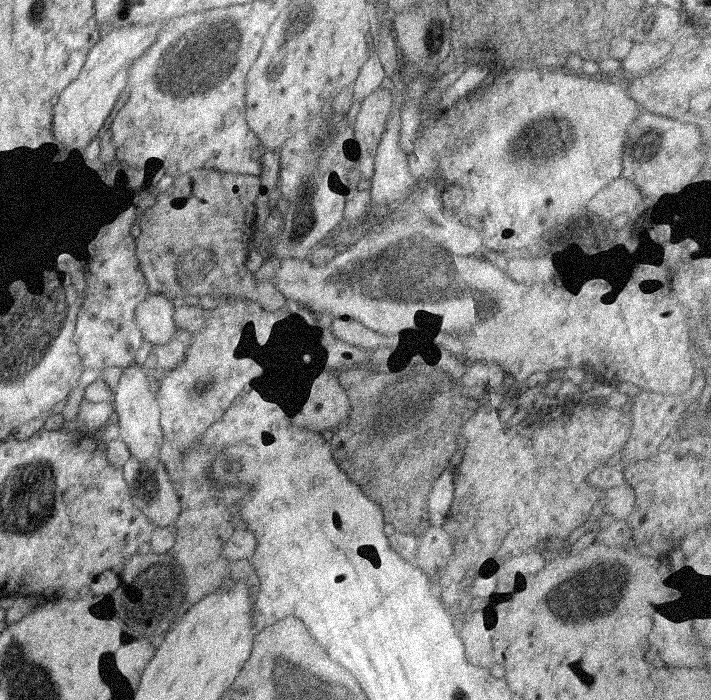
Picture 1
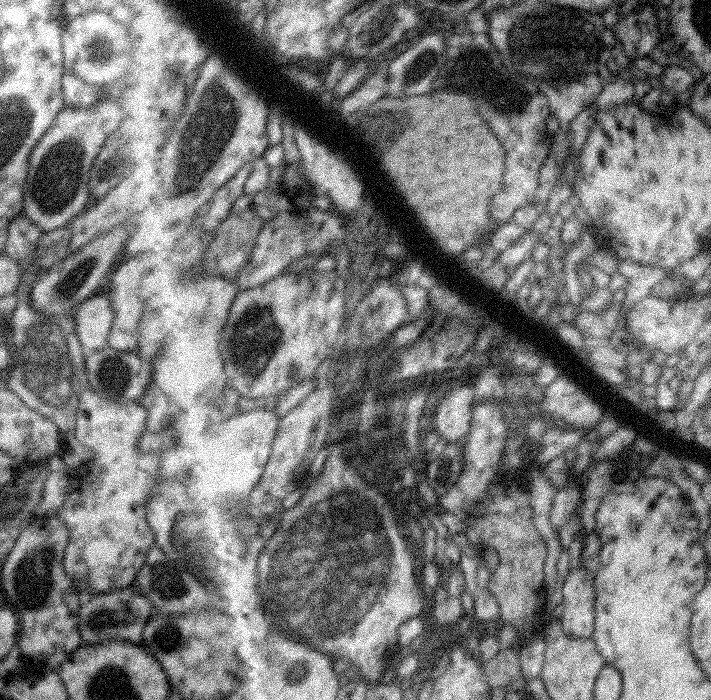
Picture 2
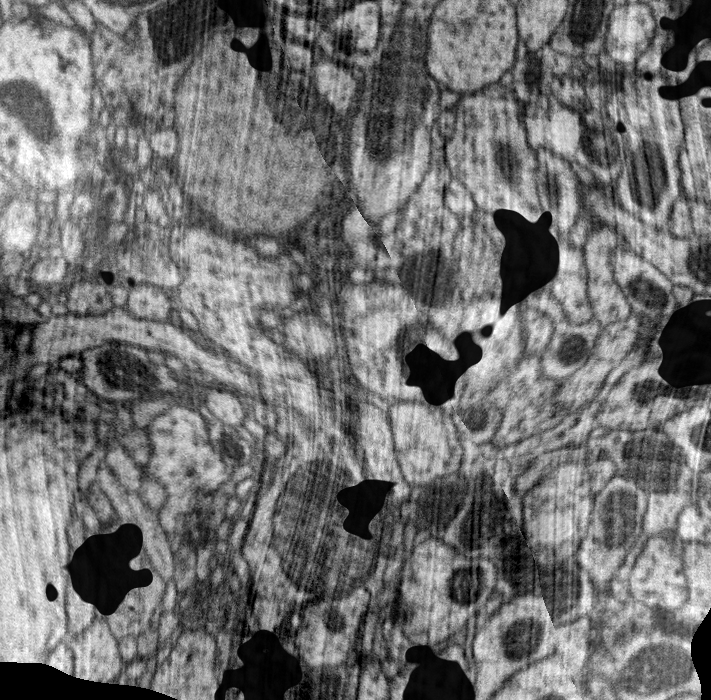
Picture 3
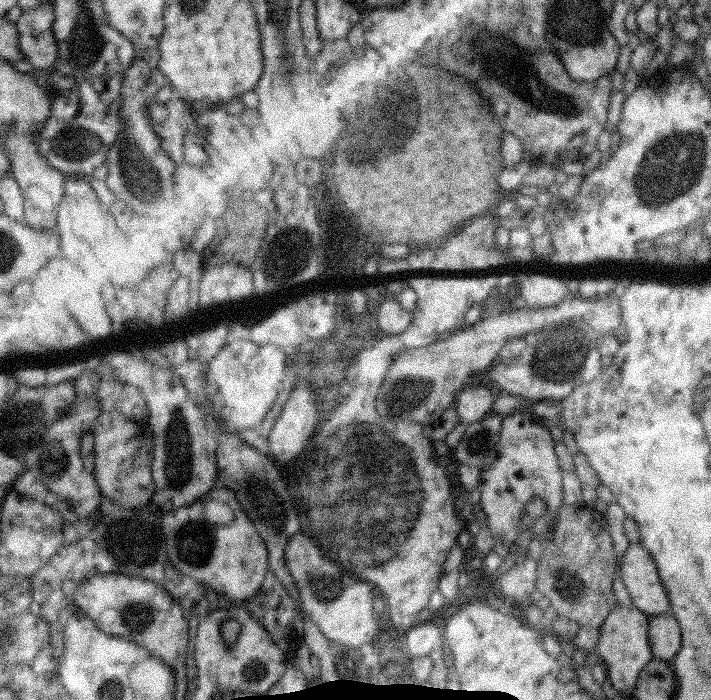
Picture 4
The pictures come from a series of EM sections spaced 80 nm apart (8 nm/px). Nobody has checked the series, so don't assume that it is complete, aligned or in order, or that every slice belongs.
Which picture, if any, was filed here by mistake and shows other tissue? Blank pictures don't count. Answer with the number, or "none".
1

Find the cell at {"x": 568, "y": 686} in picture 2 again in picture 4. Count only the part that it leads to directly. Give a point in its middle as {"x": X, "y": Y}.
{"x": 622, "y": 643}

